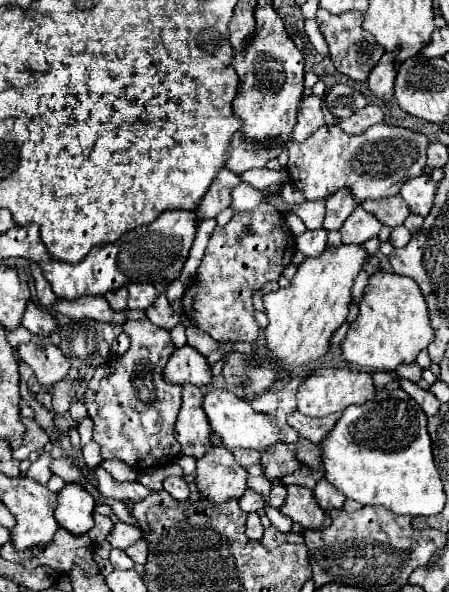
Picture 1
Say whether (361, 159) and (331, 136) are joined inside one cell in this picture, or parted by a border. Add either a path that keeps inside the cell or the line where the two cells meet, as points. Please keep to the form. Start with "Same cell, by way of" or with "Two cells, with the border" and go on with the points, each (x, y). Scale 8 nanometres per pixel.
Same cell, by way of (345, 146)

